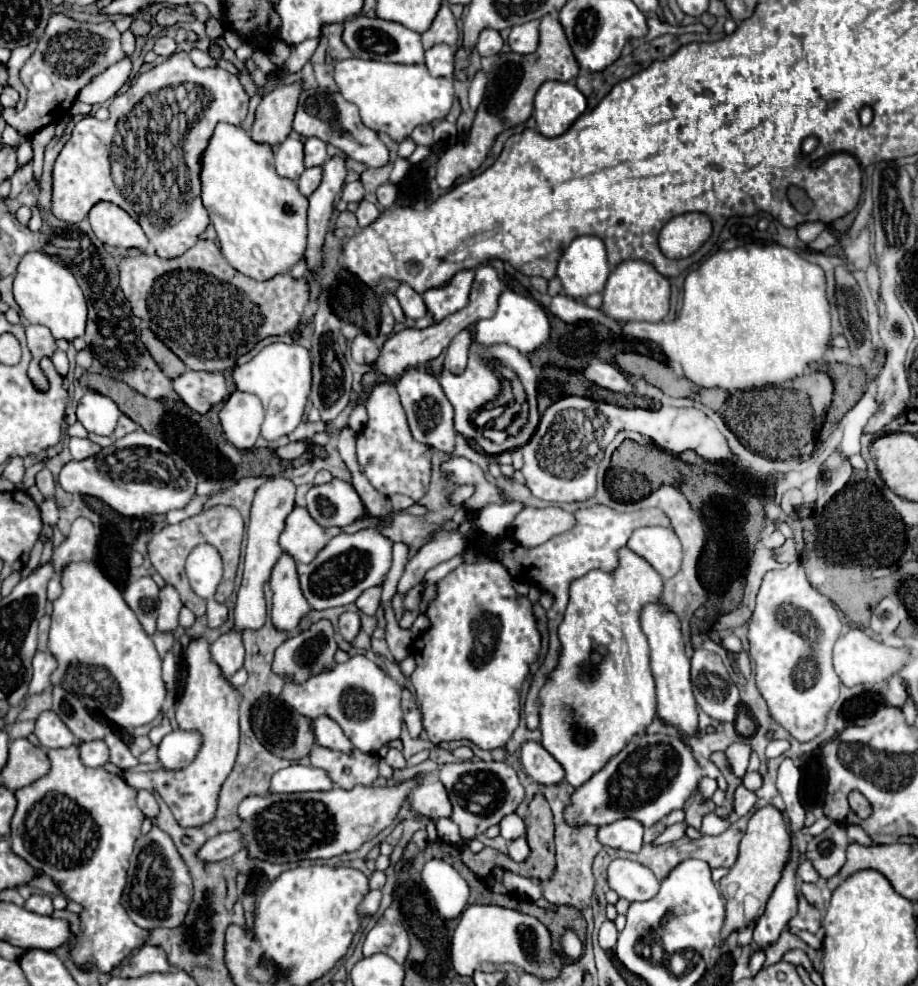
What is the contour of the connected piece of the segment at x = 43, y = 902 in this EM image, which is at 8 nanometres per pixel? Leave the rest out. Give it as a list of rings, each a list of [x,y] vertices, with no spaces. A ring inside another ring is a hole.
[[[33,894],[27,902],[25,902],[25,908],[29,912],[37,912],[37,914],[43,914],[43,916],[51,916],[53,914],[53,902],[49,896],[45,894]]]

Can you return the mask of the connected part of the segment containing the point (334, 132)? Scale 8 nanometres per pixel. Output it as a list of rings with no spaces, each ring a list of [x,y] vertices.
[[[313,88],[313,90],[303,90],[299,96],[299,106],[297,114],[293,120],[293,130],[305,138],[319,138],[323,142],[329,142],[343,150],[349,158],[363,162],[369,168],[379,168],[385,166],[389,160],[389,150],[385,144],[377,138],[377,132],[367,128],[361,122],[359,108],[351,102],[347,102],[339,92],[323,90],[323,88]]]

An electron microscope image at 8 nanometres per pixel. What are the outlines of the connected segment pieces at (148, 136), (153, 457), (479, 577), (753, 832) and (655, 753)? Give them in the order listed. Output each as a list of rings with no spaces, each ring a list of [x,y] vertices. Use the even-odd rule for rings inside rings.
[[[175,52],[165,62],[157,64],[153,70],[141,74],[125,94],[115,96],[111,100],[111,104],[109,104],[111,118],[107,122],[99,122],[95,116],[85,116],[81,122],[75,124],[73,134],[67,140],[65,148],[61,150],[61,154],[55,162],[55,168],[53,168],[51,212],[57,218],[75,224],[75,222],[81,222],[97,202],[113,202],[119,208],[127,210],[133,218],[137,216],[137,222],[141,224],[143,232],[147,234],[147,238],[153,246],[153,252],[159,258],[177,258],[177,256],[185,254],[211,224],[209,214],[201,202],[201,160],[203,160],[203,154],[209,146],[209,140],[213,138],[213,130],[219,122],[241,126],[247,116],[247,108],[249,108],[249,96],[247,96],[245,88],[241,86],[241,82],[233,74],[229,74],[227,70],[217,68],[217,66],[197,68],[191,62],[187,52]],[[183,82],[187,82],[185,84],[187,98],[165,98],[165,92],[157,92],[153,96],[147,96],[149,92],[155,92],[155,90],[161,90],[167,86],[177,86]],[[189,82],[205,86],[213,94],[213,102],[211,102],[211,98],[201,98],[199,86],[193,86]],[[177,124],[179,124],[179,132],[171,132],[173,130],[171,126],[177,126]],[[183,152],[187,154],[187,164],[185,164]]]
[[[139,428],[127,434],[125,438],[115,440],[113,446],[103,448],[99,452],[99,458],[67,462],[59,474],[59,484],[65,492],[71,492],[71,494],[95,496],[123,516],[141,516],[141,514],[167,514],[169,510],[185,508],[193,498],[197,476],[191,470],[191,466],[187,466],[187,462],[183,462],[183,458],[179,458],[179,454],[175,454],[161,438],[147,434],[145,430]]]
[[[481,554],[477,562],[463,562],[437,582],[435,598],[429,602],[425,616],[431,626],[413,642],[411,654],[417,660],[417,670],[411,682],[429,740],[433,744],[443,740],[471,740],[483,750],[505,746],[519,724],[521,686],[529,676],[531,664],[541,654],[541,632],[537,630],[531,600],[515,592],[513,578],[499,560]]]
[[[773,804],[759,808],[749,820],[747,832],[739,846],[739,858],[735,866],[729,870],[729,876],[723,876],[719,882],[719,890],[725,898],[725,912],[727,912],[721,930],[723,938],[727,938],[733,930],[745,928],[749,922],[755,922],[763,914],[767,900],[773,888],[777,886],[789,856],[791,856],[791,830],[783,820],[783,812]]]
[[[637,736],[617,756],[613,756],[591,780],[575,790],[565,808],[565,820],[569,824],[605,826],[629,816],[649,828],[669,812],[683,808],[685,800],[705,776],[703,770],[705,768],[695,760],[693,752],[679,736]]]

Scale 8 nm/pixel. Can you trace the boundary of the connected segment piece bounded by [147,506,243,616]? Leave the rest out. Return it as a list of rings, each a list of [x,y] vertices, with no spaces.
[[[213,506],[209,510],[199,512],[197,516],[191,516],[179,524],[167,524],[165,528],[161,528],[149,542],[147,550],[149,550],[149,560],[153,564],[153,568],[157,570],[157,574],[161,574],[161,578],[173,586],[179,596],[181,602],[195,614],[195,616],[203,616],[205,614],[205,600],[201,596],[197,596],[187,580],[185,574],[185,560],[187,556],[193,552],[195,546],[199,544],[211,544],[219,550],[221,558],[223,558],[223,578],[217,586],[215,592],[215,600],[217,602],[225,602],[231,592],[233,592],[233,580],[237,574],[237,566],[239,566],[239,552],[241,552],[241,542],[243,542],[243,518],[241,512],[233,506]]]

